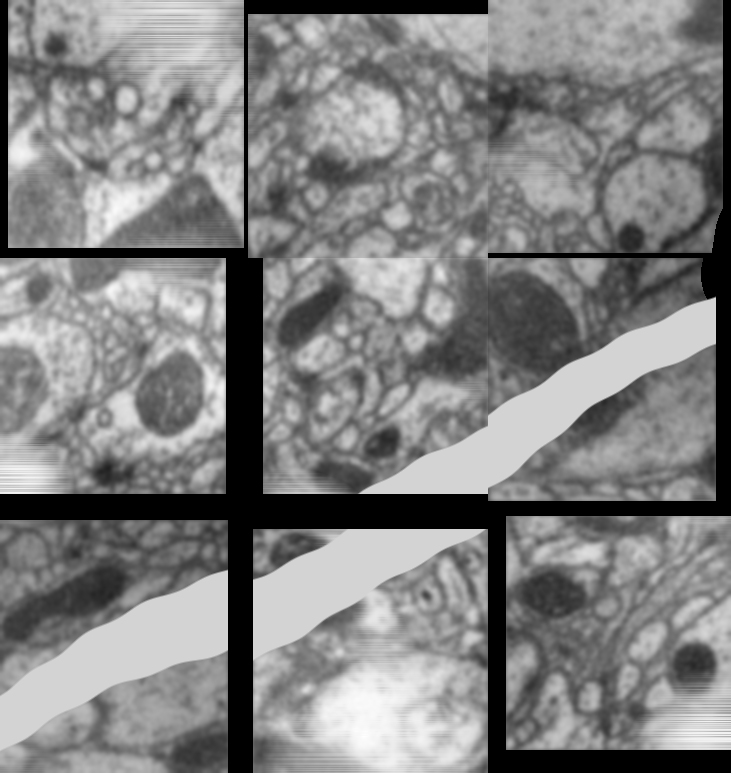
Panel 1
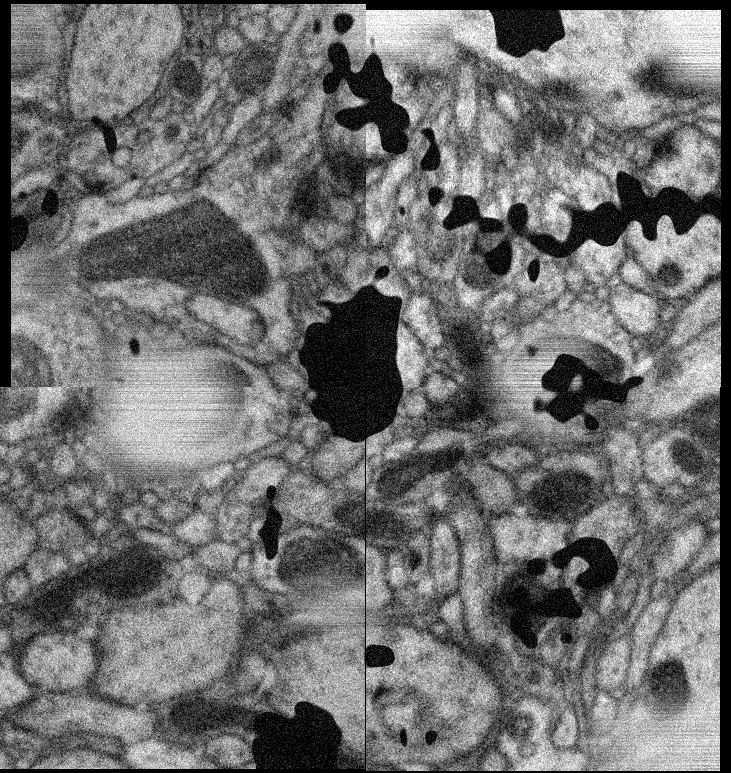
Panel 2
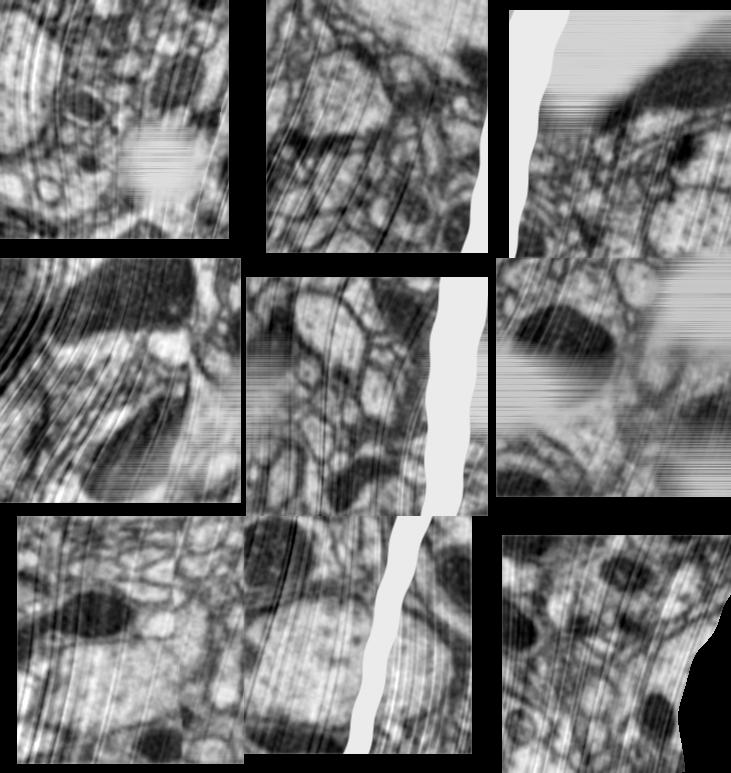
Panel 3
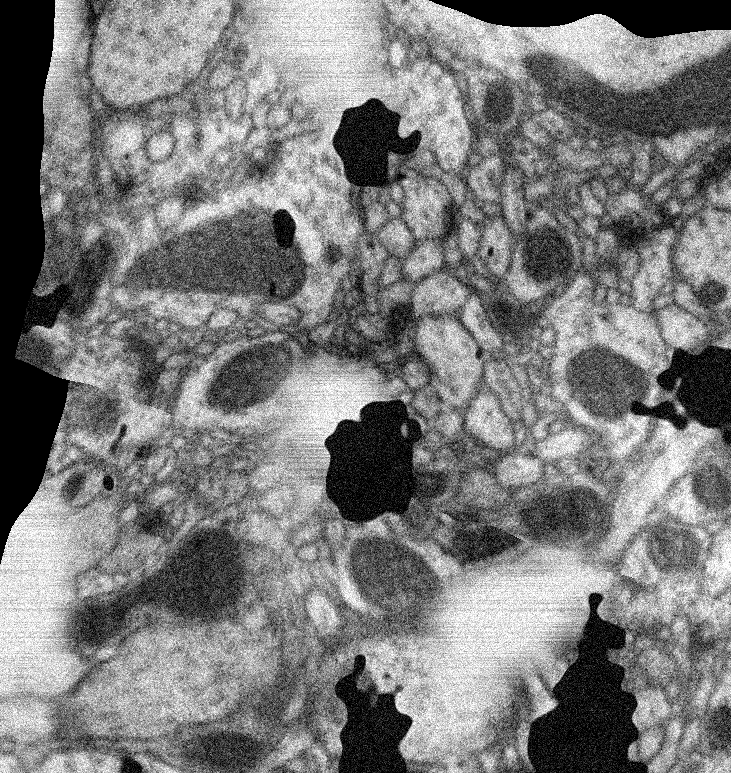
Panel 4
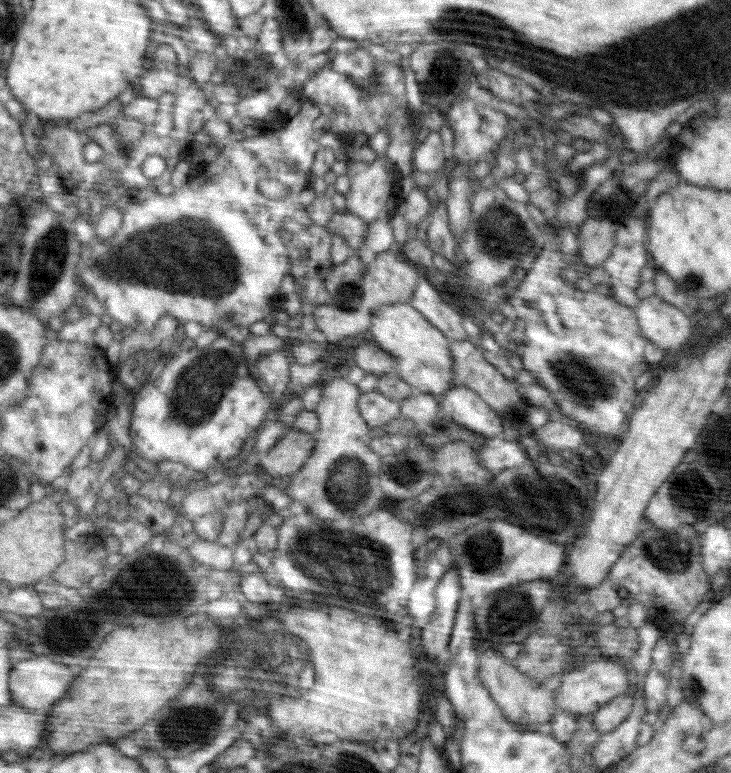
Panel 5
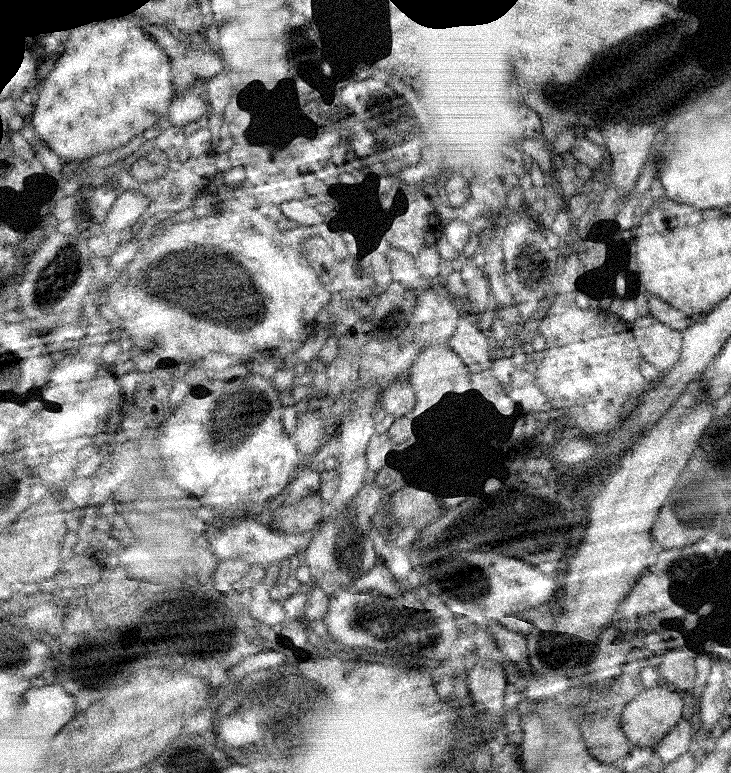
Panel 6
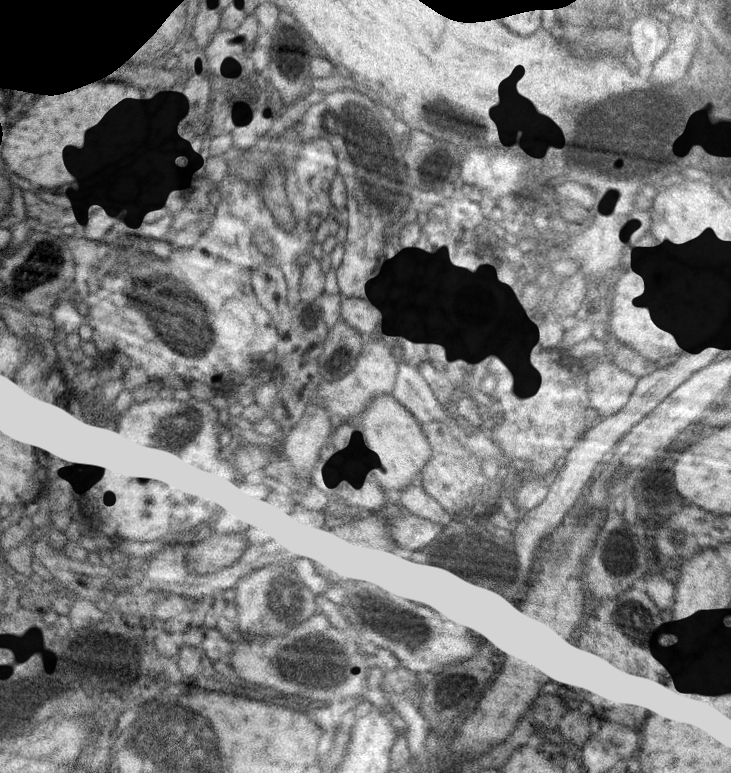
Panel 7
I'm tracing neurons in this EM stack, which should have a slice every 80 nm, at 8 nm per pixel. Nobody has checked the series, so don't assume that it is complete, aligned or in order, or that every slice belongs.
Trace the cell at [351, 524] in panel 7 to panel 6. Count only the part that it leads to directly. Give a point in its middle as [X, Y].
[417, 503]

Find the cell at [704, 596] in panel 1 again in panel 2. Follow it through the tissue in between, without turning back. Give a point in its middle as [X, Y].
[651, 619]

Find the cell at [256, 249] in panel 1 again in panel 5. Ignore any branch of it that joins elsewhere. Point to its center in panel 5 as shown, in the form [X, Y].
[354, 230]

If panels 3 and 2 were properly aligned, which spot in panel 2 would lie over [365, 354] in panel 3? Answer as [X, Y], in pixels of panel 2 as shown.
[431, 371]

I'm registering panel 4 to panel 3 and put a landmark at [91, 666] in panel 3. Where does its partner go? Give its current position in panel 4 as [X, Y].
[169, 652]

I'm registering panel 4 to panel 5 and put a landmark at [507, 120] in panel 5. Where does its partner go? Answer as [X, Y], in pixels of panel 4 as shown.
[560, 157]

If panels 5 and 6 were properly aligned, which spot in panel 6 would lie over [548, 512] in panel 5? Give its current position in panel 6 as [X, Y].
[533, 536]

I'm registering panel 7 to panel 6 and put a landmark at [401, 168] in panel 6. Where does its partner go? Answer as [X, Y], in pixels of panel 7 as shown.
[365, 205]

